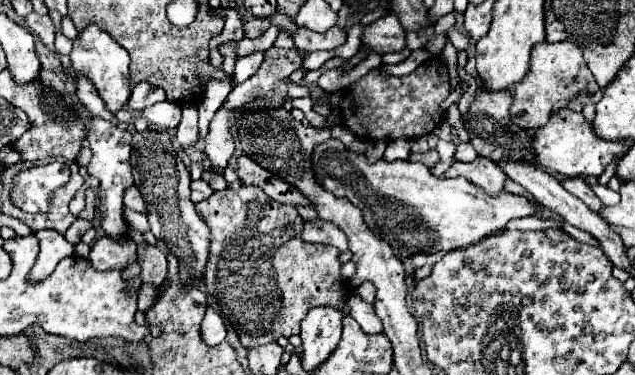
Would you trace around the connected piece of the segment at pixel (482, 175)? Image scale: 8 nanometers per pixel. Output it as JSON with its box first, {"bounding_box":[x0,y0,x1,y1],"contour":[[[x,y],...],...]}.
{"bounding_box":[446,156,506,196],"contour":[[[478,156],[474,162],[464,164],[464,162],[454,162],[446,174],[446,178],[456,178],[456,176],[464,176],[470,182],[474,182],[476,186],[480,186],[482,190],[486,190],[486,194],[496,196],[504,190],[504,180],[506,174],[502,174],[502,170],[498,168],[498,164],[490,162],[488,158]]]}

